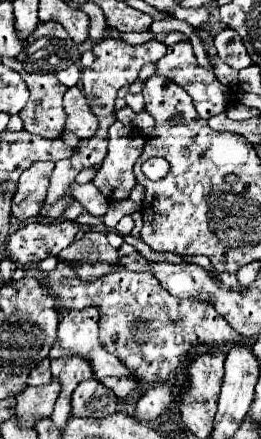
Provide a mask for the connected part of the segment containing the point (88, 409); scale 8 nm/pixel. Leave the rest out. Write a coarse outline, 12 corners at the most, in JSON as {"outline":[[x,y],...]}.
{"outline":[[95,378],[81,382],[71,400],[73,416],[103,418],[119,398]]}

